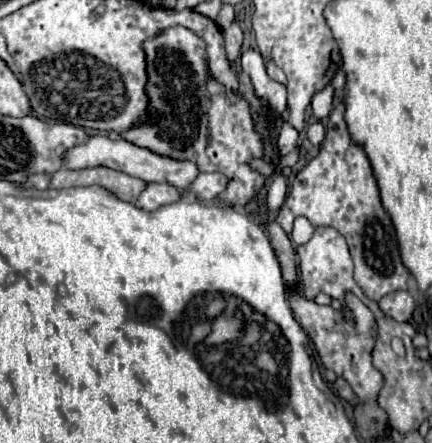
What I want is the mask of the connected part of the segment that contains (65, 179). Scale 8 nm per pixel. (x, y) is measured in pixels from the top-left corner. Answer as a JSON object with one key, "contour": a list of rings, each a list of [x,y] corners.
{"contour":[[[95,166],[95,168],[83,168],[83,170],[67,170],[61,168],[59,172],[53,174],[51,186],[53,188],[69,188],[69,186],[103,186],[109,192],[113,192],[117,198],[125,202],[135,202],[137,196],[145,190],[147,182],[135,176],[129,176],[125,172],[117,172],[105,166]]]}

